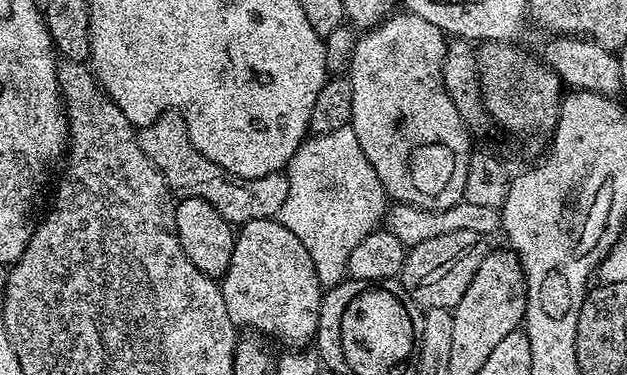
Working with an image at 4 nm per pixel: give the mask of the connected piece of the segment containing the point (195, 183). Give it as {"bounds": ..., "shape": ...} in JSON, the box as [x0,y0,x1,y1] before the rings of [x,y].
{"bounds":[137,109,289,224],"shape":[[[170,109],[160,114],[157,120],[142,127],[137,137],[141,152],[145,152],[145,156],[149,156],[153,165],[163,173],[163,179],[167,181],[172,191],[182,192],[184,195],[200,198],[213,204],[213,208],[221,212],[226,222],[242,224],[249,220],[275,218],[281,204],[285,204],[289,196],[286,173],[280,172],[260,178],[240,180],[227,174],[225,168],[213,164],[213,160],[201,156],[193,140],[189,140],[187,125],[177,110]]]}

